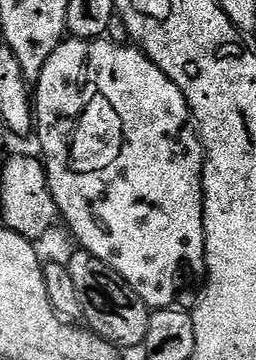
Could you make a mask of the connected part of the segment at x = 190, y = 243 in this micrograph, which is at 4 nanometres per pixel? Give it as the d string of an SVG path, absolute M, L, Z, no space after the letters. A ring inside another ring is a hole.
M72 38L64 39L63 43L59 45L57 50L53 50L53 54L49 58L49 62L45 62L45 66L41 70L39 79L33 88L33 124L37 129L37 136L39 132L39 148L41 153L41 159L43 166L47 170L47 184L51 188L51 193L55 199L56 206L59 207L59 215L67 224L71 227L71 232L75 235L75 240L80 249L89 254L93 254L93 258L97 258L101 262L105 262L105 266L109 266L113 271L120 276L124 282L131 286L134 292L137 293L147 304L147 307L152 310L158 310L161 308L172 307L176 303L175 295L179 292L179 287L183 284L183 271L186 270L190 264L204 263L203 255L205 254L205 233L203 232L203 143L199 141L198 131L191 119L191 111L189 106L185 102L185 96L181 94L181 90L177 90L175 83L158 68L150 58L140 52L138 47L128 46L126 43L112 43L106 38L100 38L96 40L76 40ZM95 164L111 164L111 176L98 176L97 173L91 172L95 168Z

